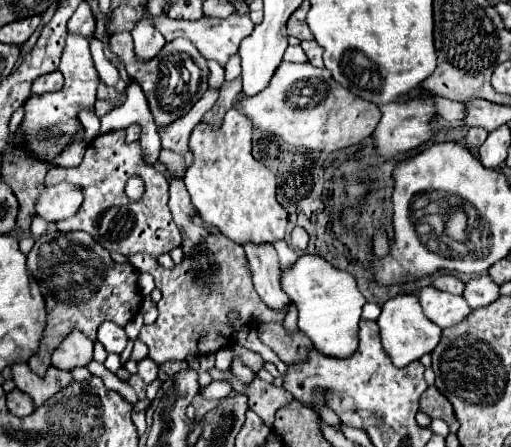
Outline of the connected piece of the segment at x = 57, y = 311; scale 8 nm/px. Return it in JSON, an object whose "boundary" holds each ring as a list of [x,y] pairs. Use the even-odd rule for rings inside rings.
{"boundary":[[[51,230],[43,234],[27,254],[27,268],[41,288],[47,312],[39,350],[27,362],[35,374],[47,370],[51,364],[51,350],[55,350],[71,328],[79,328],[85,336],[95,340],[97,326],[103,320],[125,326],[139,312],[143,302],[143,294],[137,288],[137,270],[113,262],[111,254],[85,232]]]}

